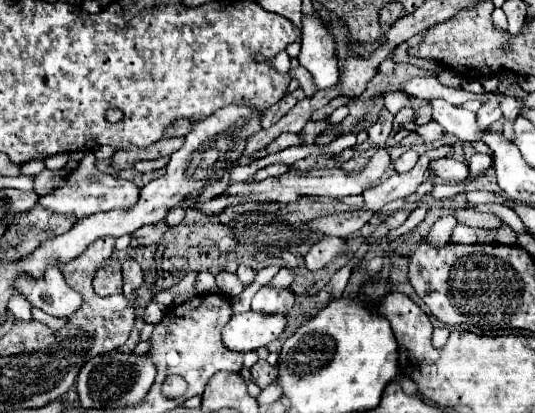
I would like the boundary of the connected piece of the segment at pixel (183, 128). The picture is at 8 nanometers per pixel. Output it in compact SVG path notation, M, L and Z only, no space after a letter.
M176 119L170 127L166 127L164 131L164 137L186 137L190 133L190 125L192 121L190 119Z

